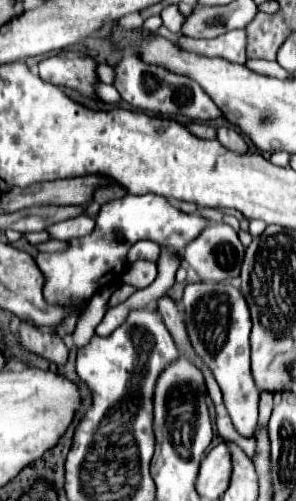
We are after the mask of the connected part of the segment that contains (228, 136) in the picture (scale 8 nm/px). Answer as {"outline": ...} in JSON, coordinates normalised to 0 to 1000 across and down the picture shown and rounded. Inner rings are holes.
{"outline":[[[733,255],[733,279],[740,279],[760,295],[774,295],[774,299],[787,299],[787,303],[801,303],[801,307],[841,303],[841,291],[834,291],[834,283],[821,279],[821,271],[814,271],[807,263],[794,263],[787,255]]]}

